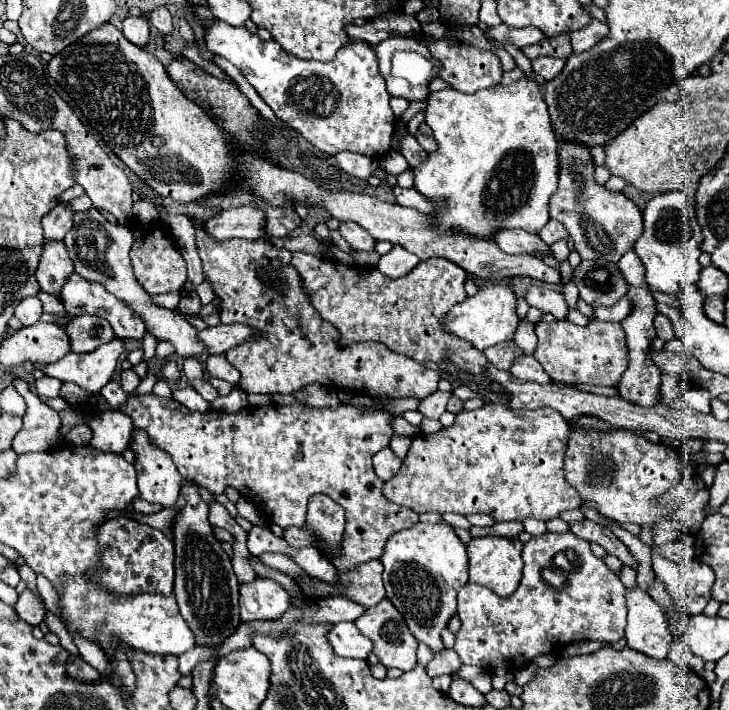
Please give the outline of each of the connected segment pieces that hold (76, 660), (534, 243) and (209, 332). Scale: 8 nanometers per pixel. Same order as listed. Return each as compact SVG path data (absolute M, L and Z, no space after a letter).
M70 656L68 658L66 674L72 680L80 680L80 682L88 682L88 684L102 680L102 674L96 668L92 668L88 662L84 662L82 656Z
M518 228L498 232L498 236L494 236L494 242L508 254L538 254L538 252L550 254L550 248L536 234Z
M218 324L214 328L206 328L198 334L198 340L206 344L208 354L224 354L226 350L238 346L240 342L252 338L254 332L246 324Z

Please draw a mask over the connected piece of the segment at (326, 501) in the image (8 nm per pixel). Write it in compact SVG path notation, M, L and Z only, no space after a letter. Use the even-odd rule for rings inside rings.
M314 494L310 496L308 504L306 528L284 530L284 540L292 548L314 546L338 554L344 526L346 526L346 510L342 510L340 504L334 504L330 496Z

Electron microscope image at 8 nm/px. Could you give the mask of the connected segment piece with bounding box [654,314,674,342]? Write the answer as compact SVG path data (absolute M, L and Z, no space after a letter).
M662 314L662 324L654 324L656 326L656 334L664 340L664 342L668 342L668 340L672 340L674 338L674 330L672 330L672 322L670 322L670 318L668 316L664 316Z

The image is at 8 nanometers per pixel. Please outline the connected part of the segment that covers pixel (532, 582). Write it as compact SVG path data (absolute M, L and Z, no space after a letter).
M546 532L544 536L530 538L524 544L524 574L514 594L500 597L484 586L466 584L458 592L458 616L462 620L462 626L456 632L454 652L458 654L462 664L478 666L484 668L486 672L494 672L498 668L516 672L536 656L550 654L556 646L566 646L582 640L598 640L612 644L624 638L626 598L624 586L618 580L618 576L604 564L604 560L592 554L590 544L586 540L570 532L568 534Z

